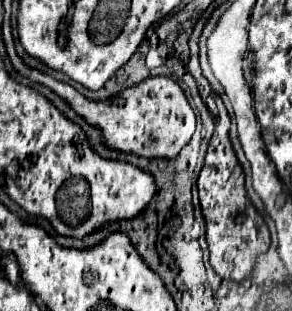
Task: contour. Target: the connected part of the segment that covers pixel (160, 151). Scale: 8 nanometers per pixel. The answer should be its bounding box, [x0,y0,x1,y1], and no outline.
[24,70,196,158]

